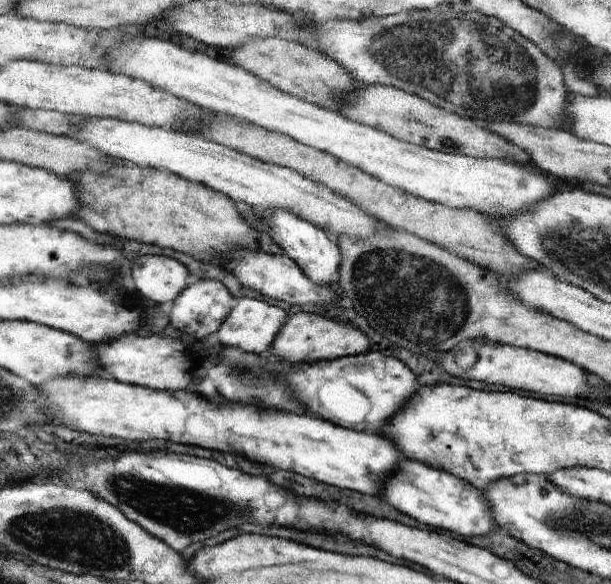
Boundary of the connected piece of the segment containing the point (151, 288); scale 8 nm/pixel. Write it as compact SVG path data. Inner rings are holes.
M138 257L129 269L143 299L162 307L171 305L192 278L186 281L186 267L170 257Z

